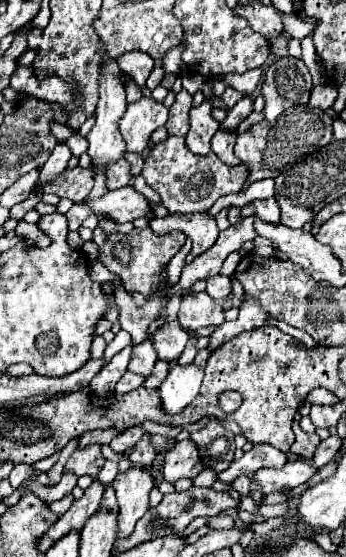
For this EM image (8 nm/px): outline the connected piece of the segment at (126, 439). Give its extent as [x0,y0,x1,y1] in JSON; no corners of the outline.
[110,426,146,452]

